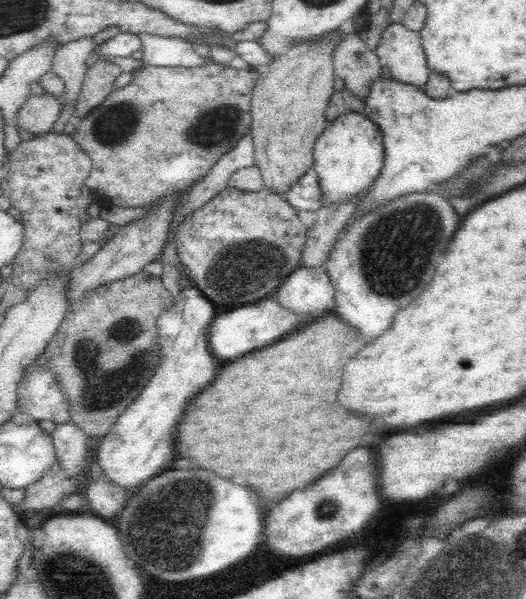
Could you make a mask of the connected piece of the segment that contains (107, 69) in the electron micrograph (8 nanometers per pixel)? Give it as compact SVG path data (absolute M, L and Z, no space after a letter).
M97 61L93 67L87 69L83 89L77 101L77 113L75 121L81 121L93 107L97 107L101 101L107 99L115 91L115 79L123 73L123 69L117 63L111 61Z

